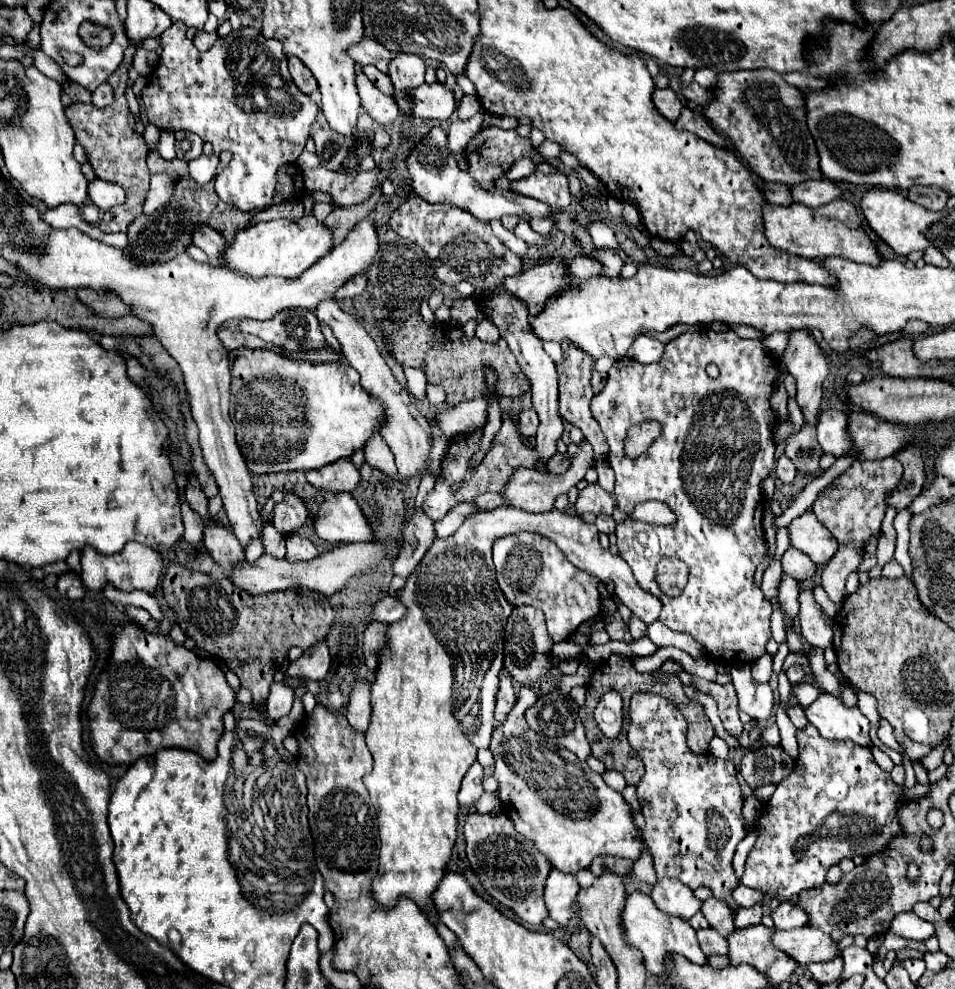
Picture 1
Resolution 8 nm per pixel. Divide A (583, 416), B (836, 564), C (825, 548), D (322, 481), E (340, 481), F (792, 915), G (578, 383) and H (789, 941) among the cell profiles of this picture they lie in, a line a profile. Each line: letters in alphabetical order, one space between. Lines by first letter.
A G
B
C
D E
F
H

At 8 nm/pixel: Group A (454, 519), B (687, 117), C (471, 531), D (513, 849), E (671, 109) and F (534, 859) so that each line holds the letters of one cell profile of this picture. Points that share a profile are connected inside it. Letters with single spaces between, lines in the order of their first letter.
A
B
C
D F
E

